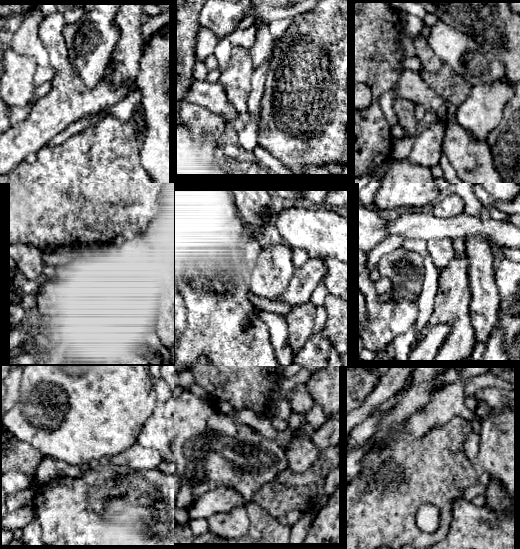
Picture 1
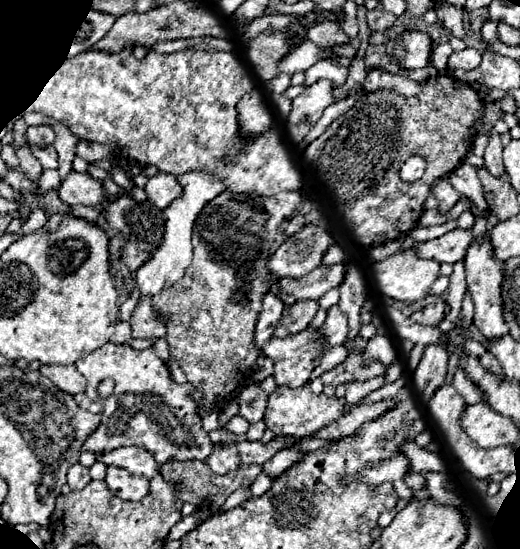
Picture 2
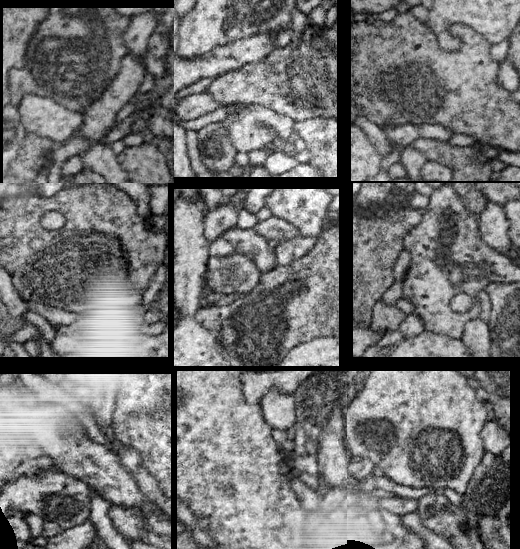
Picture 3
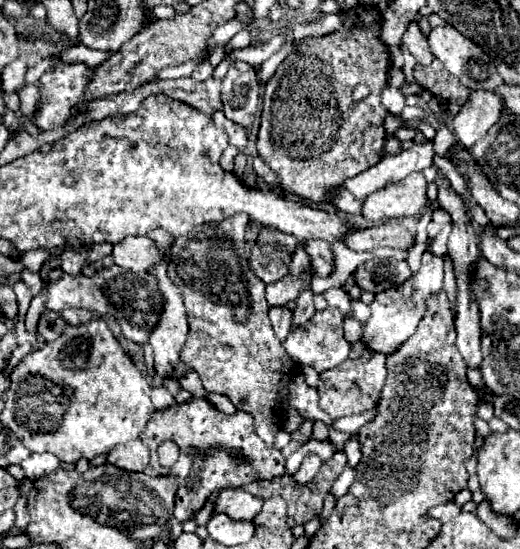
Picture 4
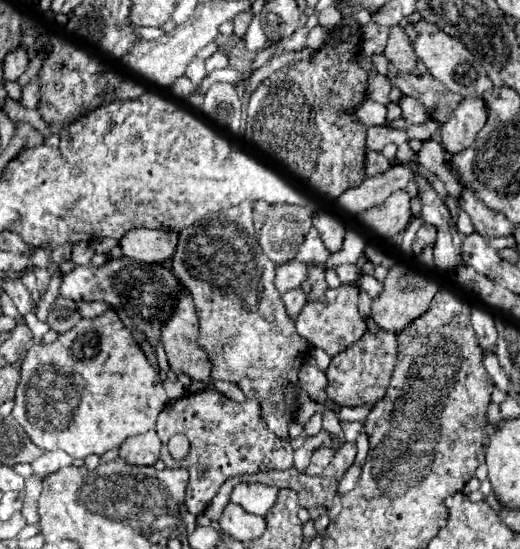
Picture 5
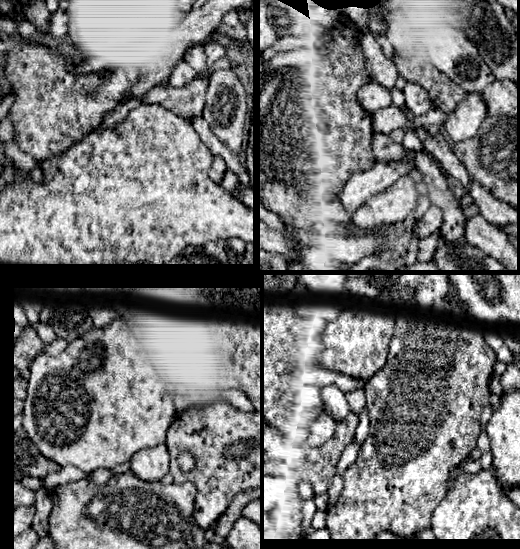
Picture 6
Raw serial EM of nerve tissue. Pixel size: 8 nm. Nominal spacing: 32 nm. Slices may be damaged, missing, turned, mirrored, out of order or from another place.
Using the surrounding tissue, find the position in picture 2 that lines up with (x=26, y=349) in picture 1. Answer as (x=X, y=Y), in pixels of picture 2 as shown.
(x=19, y=220)

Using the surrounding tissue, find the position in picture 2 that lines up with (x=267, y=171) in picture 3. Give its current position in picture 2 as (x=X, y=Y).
(x=337, y=343)

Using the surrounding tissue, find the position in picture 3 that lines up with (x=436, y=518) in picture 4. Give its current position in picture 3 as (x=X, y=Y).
(x=448, y=34)

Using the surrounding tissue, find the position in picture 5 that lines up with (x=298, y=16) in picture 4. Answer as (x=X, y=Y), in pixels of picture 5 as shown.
(x=278, y=35)

